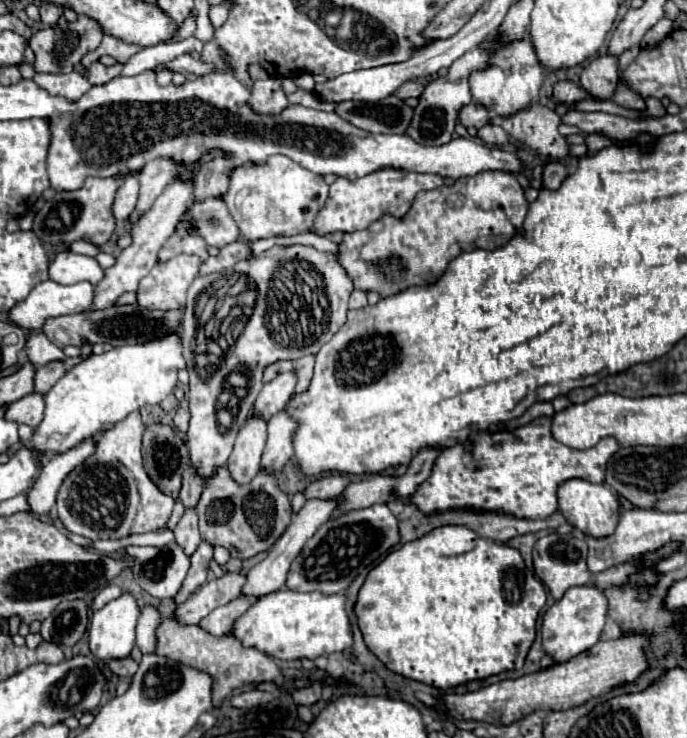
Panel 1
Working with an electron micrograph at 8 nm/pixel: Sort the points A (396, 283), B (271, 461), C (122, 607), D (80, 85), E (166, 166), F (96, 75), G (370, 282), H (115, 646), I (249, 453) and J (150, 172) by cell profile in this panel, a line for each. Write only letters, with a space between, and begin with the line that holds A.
A G
B
C H
D
E J
F
I

